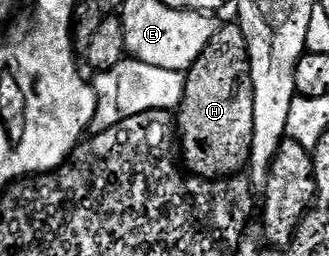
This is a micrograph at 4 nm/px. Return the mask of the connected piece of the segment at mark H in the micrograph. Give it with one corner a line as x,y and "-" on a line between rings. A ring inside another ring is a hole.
238,24
220,25
219,31
205,44
205,52
186,71
183,103
177,111
177,146
187,149
187,159
201,178
234,178
248,169
253,148
254,92
250,56
245,36

